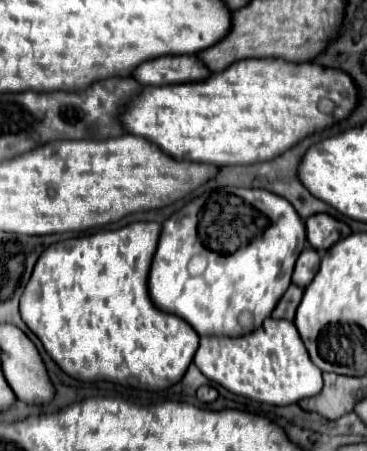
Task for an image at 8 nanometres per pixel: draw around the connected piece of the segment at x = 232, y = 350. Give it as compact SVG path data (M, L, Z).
M268 317L262 327L242 337L202 337L194 363L210 381L224 389L268 405L292 405L322 391L322 371L310 361L292 321Z

